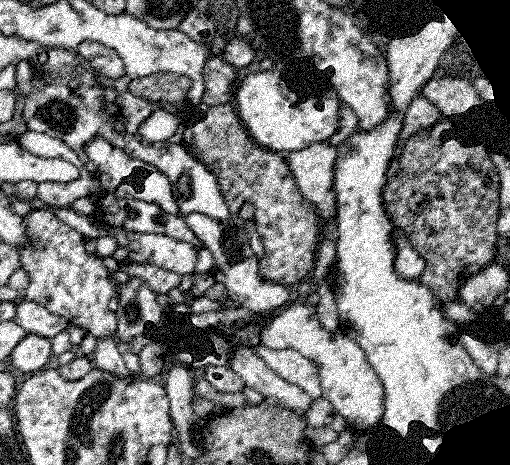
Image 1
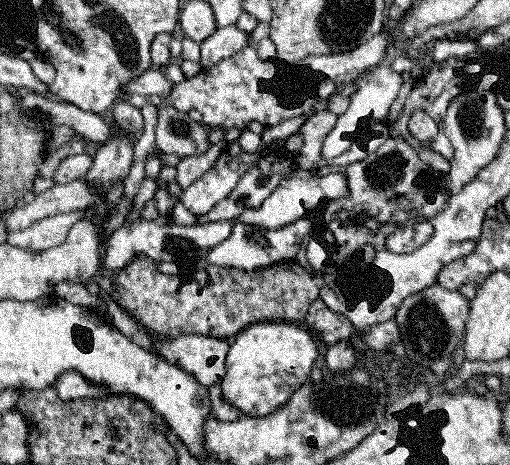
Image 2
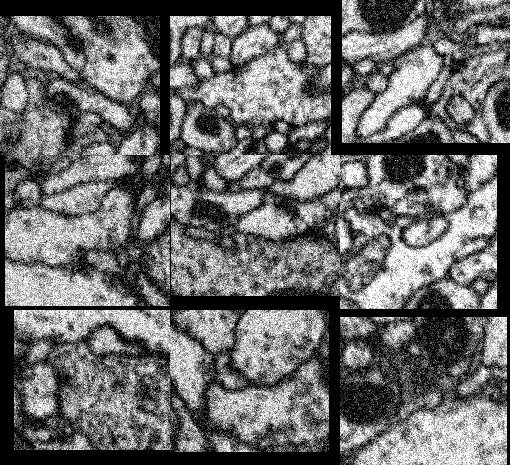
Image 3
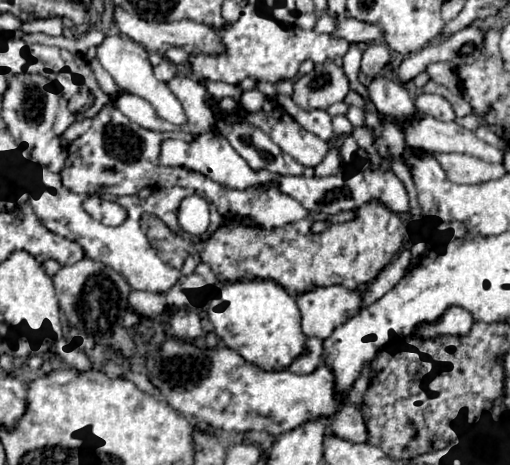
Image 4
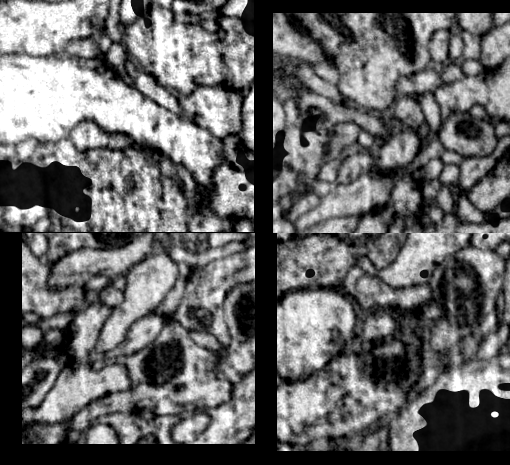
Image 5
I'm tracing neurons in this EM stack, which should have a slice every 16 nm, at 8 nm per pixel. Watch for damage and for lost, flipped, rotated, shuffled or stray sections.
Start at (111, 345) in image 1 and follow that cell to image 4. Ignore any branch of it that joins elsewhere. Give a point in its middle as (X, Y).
(348, 29)

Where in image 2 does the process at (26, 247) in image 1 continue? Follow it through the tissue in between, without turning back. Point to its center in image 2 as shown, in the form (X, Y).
(243, 89)

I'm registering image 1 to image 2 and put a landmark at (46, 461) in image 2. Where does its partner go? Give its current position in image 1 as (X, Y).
(485, 244)

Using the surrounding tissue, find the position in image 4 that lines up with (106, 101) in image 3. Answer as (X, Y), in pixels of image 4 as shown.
(422, 52)

